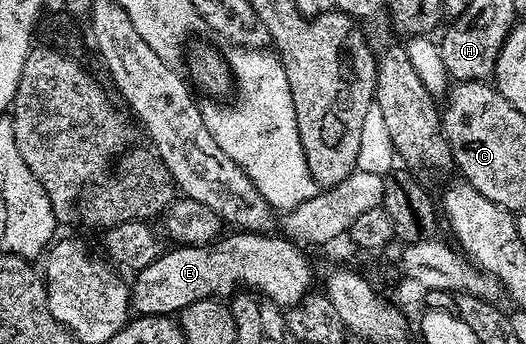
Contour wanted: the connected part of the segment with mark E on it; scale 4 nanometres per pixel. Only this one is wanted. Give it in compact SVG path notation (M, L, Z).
M235 231L232 234L232 237L225 238L224 236L218 243L210 245L179 245L171 247L175 249L168 248L157 260L149 263L149 267L138 270L134 274L135 282L132 280L129 285L130 308L136 314L145 317L178 315L182 309L198 301L230 298L236 292L237 287L262 295L272 305L290 307L300 304L303 298L312 292L311 261L299 250L302 248L277 235L267 237L271 235L266 232Z

